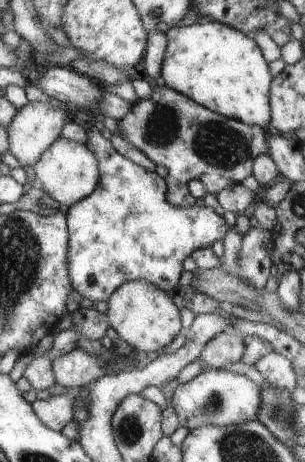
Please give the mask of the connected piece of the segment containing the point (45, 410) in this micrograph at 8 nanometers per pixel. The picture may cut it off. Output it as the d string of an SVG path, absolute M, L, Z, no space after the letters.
M90 386L71 387L60 394L51 396L48 400L36 400L31 406L40 420L54 431L63 429L73 420L74 408L78 402L82 402L87 408L91 402Z

